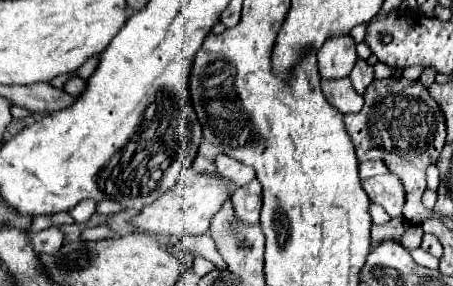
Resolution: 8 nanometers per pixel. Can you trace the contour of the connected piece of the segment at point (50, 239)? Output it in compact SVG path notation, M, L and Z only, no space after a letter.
M49 227L45 231L35 233L31 245L33 245L37 255L43 255L43 253L51 255L51 253L59 251L59 247L63 245L63 233L57 227Z

